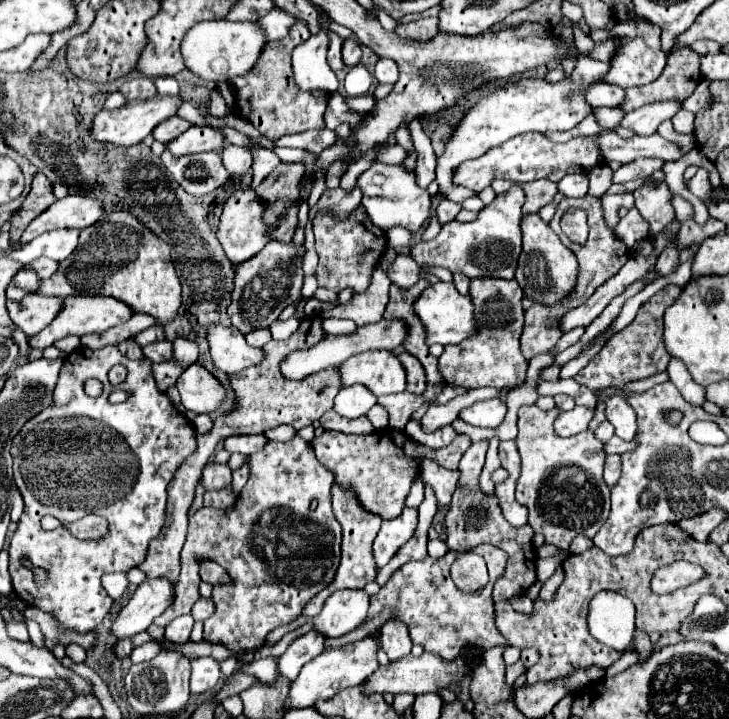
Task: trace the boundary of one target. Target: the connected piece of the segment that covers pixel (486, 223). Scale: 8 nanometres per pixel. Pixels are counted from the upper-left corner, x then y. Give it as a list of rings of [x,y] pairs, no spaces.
[[[512,185],[506,193],[496,195],[496,199],[486,205],[478,219],[472,223],[460,223],[460,221],[450,221],[446,225],[442,225],[442,231],[438,233],[438,237],[434,237],[432,241],[422,241],[418,245],[414,245],[412,257],[418,265],[438,265],[438,267],[446,267],[452,273],[460,271],[466,277],[500,277],[500,279],[514,279],[514,271],[516,271],[516,261],[522,249],[522,233],[520,233],[520,221],[522,221],[522,211],[520,207],[524,205],[524,195],[522,195],[522,187],[520,185]]]

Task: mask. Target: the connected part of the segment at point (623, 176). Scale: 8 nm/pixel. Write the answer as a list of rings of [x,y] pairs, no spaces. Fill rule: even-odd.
[[[636,159],[632,163],[622,165],[614,173],[614,183],[626,183],[626,181],[634,181],[634,179],[644,179],[644,177],[652,175],[654,171],[660,171],[662,167],[664,167],[662,159]]]

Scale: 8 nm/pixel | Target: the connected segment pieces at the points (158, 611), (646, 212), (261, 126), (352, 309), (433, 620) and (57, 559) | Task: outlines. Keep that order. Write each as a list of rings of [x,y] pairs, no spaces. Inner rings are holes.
[[[148,579],[144,581],[126,607],[122,607],[118,619],[112,625],[116,639],[132,637],[140,631],[146,631],[148,625],[164,613],[174,601],[172,585],[168,579]]]
[[[658,181],[660,187],[644,187],[634,191],[636,207],[640,215],[650,223],[650,233],[656,235],[666,227],[670,221],[674,221],[674,209],[670,205],[670,189],[664,181]]]
[[[298,21],[286,39],[270,41],[260,55],[258,63],[244,77],[230,79],[228,83],[234,87],[234,113],[246,121],[250,121],[264,137],[282,137],[286,133],[300,133],[306,129],[322,129],[324,127],[324,109],[328,103],[328,91],[302,91],[294,83],[292,73],[292,51],[296,45],[304,43],[310,37],[310,29],[306,21]]]
[[[378,265],[372,273],[372,283],[366,291],[356,293],[352,297],[352,303],[336,305],[330,311],[322,311],[322,317],[352,319],[354,323],[378,323],[388,303],[388,287],[390,287],[390,279]]]
[[[480,545],[473,549],[473,552],[480,554],[486,562],[489,573],[486,587],[478,589],[476,593],[460,591],[450,579],[450,565],[454,563],[456,553],[448,551],[442,559],[426,557],[422,561],[410,561],[404,565],[404,569],[398,569],[394,577],[390,577],[388,583],[374,595],[374,599],[370,599],[368,617],[378,615],[384,605],[396,607],[398,609],[396,619],[408,625],[412,643],[422,645],[424,651],[440,655],[444,661],[452,661],[460,657],[460,651],[466,645],[478,645],[480,649],[490,649],[494,645],[506,645],[506,639],[502,639],[502,633],[498,633],[498,627],[494,623],[492,585],[498,579],[498,575],[502,575],[508,555],[502,549],[496,549],[490,545]]]
[[[78,347],[72,351],[64,359],[54,389],[54,405],[34,415],[12,439],[14,481],[24,497],[24,513],[8,549],[16,595],[26,605],[54,613],[66,629],[88,633],[100,625],[114,603],[104,591],[100,577],[104,573],[128,571],[146,559],[150,541],[162,533],[166,523],[166,487],[174,471],[182,465],[178,459],[182,453],[192,455],[198,447],[194,435],[192,421],[172,405],[168,395],[158,391],[150,359],[130,361],[118,347],[104,347],[98,351]],[[116,363],[128,367],[128,377],[124,381],[126,384],[114,387],[107,374]],[[88,377],[102,381],[103,393],[96,399],[88,397],[82,389],[82,383]],[[115,389],[123,389],[132,395],[125,402],[110,405],[108,395]],[[62,417],[86,421],[86,427],[80,427],[78,435],[70,435],[80,443],[80,449],[64,449],[64,437],[68,437],[64,431],[68,427],[48,427],[48,423]],[[90,513],[102,515],[108,521],[108,533],[100,539],[78,541],[64,527],[54,531],[44,531],[40,527],[44,515],[70,523]],[[22,555],[26,555],[32,565],[48,571],[44,585],[38,585],[34,573],[20,565]],[[16,571],[24,573],[24,577],[16,577]]]

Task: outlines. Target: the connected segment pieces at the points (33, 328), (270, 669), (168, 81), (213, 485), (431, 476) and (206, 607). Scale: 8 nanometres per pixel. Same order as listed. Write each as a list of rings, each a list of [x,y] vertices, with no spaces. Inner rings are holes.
[[[26,295],[18,303],[8,301],[8,313],[12,323],[22,329],[28,337],[38,335],[44,327],[52,323],[52,319],[62,311],[62,297],[46,297],[46,295]]]
[[[266,657],[266,659],[252,661],[252,663],[248,663],[246,667],[242,667],[242,673],[256,675],[262,683],[266,683],[266,685],[274,685],[274,681],[276,681],[276,667],[270,665],[268,659],[274,659],[274,657]]]
[[[174,77],[152,78],[159,95],[178,95],[179,85]]]
[[[210,461],[210,463],[204,467],[200,481],[202,481],[202,485],[206,487],[206,491],[230,487],[230,481],[232,481],[232,469],[230,469],[228,465],[220,465],[220,463]]]
[[[422,459],[420,461],[420,475],[422,475],[424,483],[432,485],[436,499],[438,499],[438,507],[448,507],[450,499],[458,487],[460,471],[450,471],[450,469],[440,467],[432,459]]]
[[[198,599],[196,603],[194,603],[194,607],[192,607],[192,617],[196,619],[196,621],[206,621],[210,615],[214,613],[214,603],[212,603],[212,599]]]

